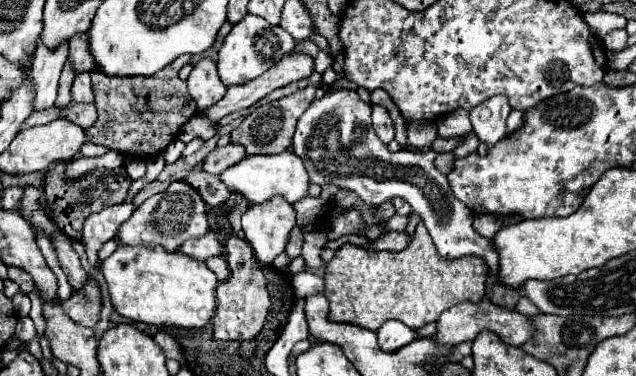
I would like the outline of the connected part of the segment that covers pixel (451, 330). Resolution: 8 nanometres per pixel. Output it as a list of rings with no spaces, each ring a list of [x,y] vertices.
[[[483,299],[479,305],[461,303],[461,305],[451,307],[449,311],[443,311],[443,315],[439,315],[433,341],[439,345],[459,345],[463,341],[473,341],[483,329],[489,329],[489,331],[497,333],[503,343],[519,347],[527,341],[527,335],[531,335],[531,327],[527,327],[527,319],[529,317],[521,315],[519,311],[507,311],[503,307],[493,305],[489,299]]]

